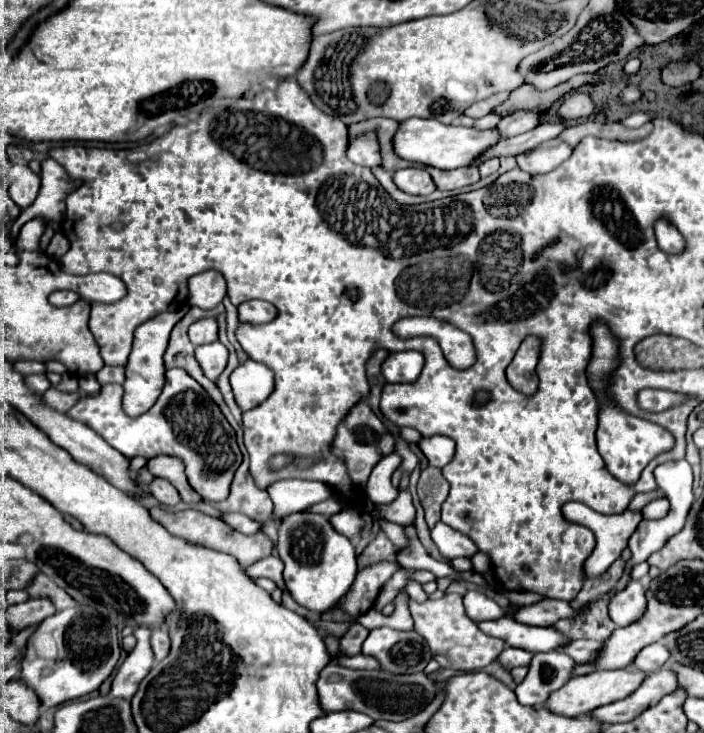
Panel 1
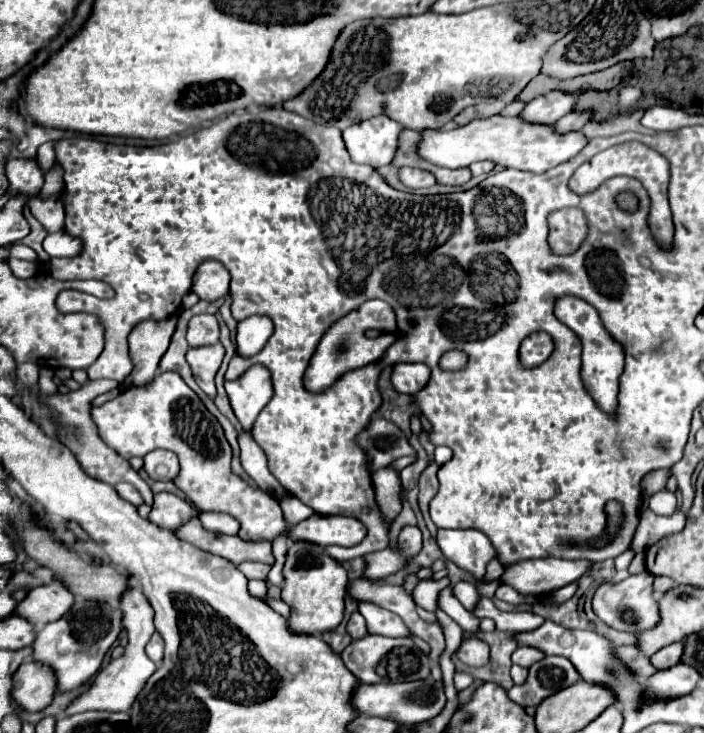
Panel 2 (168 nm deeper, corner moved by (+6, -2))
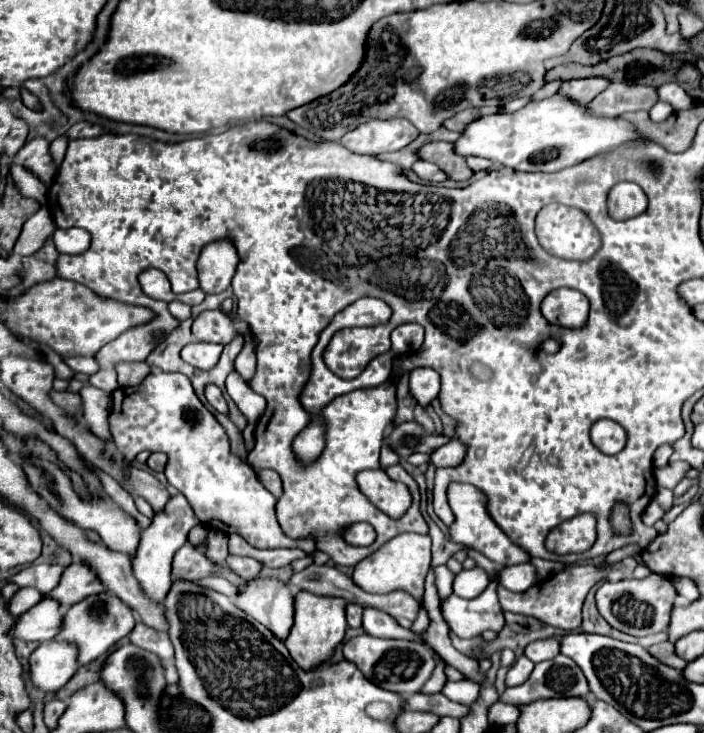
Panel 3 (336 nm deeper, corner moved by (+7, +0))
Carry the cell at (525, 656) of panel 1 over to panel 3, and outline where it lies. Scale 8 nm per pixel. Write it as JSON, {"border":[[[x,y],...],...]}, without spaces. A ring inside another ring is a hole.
{"border":[[[555,637],[543,639],[543,641],[533,641],[525,647],[525,657],[529,657],[533,663],[553,659],[553,657],[557,657],[557,653],[559,653],[559,641]]]}

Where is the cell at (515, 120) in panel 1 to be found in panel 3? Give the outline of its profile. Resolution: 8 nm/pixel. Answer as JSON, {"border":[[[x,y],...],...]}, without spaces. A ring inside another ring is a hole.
{"border":[[[589,77],[589,79],[571,79],[571,81],[563,81],[559,95],[565,95],[573,101],[577,101],[579,105],[587,105],[593,97],[597,97],[605,87],[609,85],[607,79],[603,77]]]}

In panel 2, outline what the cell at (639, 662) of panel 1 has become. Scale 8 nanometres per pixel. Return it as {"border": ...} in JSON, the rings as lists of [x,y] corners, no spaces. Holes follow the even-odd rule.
{"border":[[[680,641],[680,643],[668,645],[668,647],[664,647],[662,651],[654,653],[654,655],[652,655],[652,663],[654,663],[658,669],[668,669],[668,667],[680,663],[682,653],[684,653],[684,643]]]}

